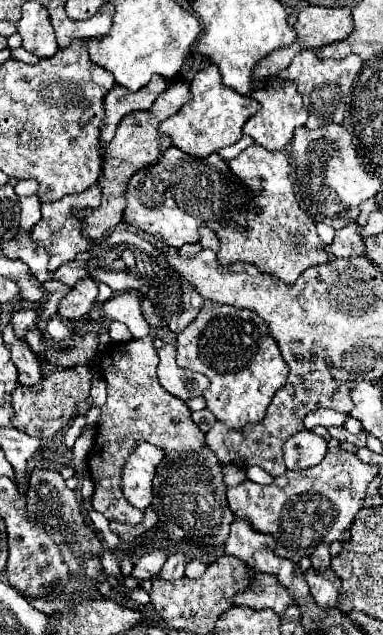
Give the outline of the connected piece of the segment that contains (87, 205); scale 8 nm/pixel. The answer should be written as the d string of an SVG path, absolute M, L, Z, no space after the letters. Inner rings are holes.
M95 183L93 187L89 187L87 191L83 193L77 193L77 195L65 195L63 199L59 201L53 201L53 203L43 203L41 205L41 221L31 229L31 237L45 245L47 251L51 253L51 261L49 261L49 271L55 271L57 267L61 267L63 263L75 259L79 253L85 253L89 251L97 241L91 241L87 237L81 235L81 221L77 219L75 211L83 211L83 209L97 209L101 203L101 187L99 183Z

